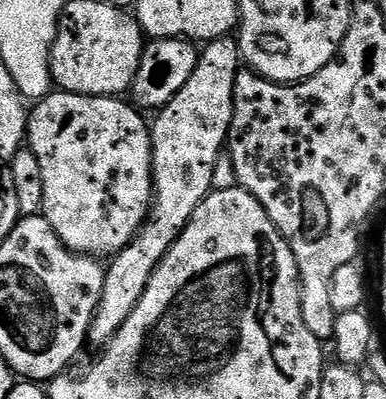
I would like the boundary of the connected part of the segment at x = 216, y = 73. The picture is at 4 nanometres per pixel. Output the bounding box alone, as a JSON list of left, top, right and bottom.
[88,38,242,349]

